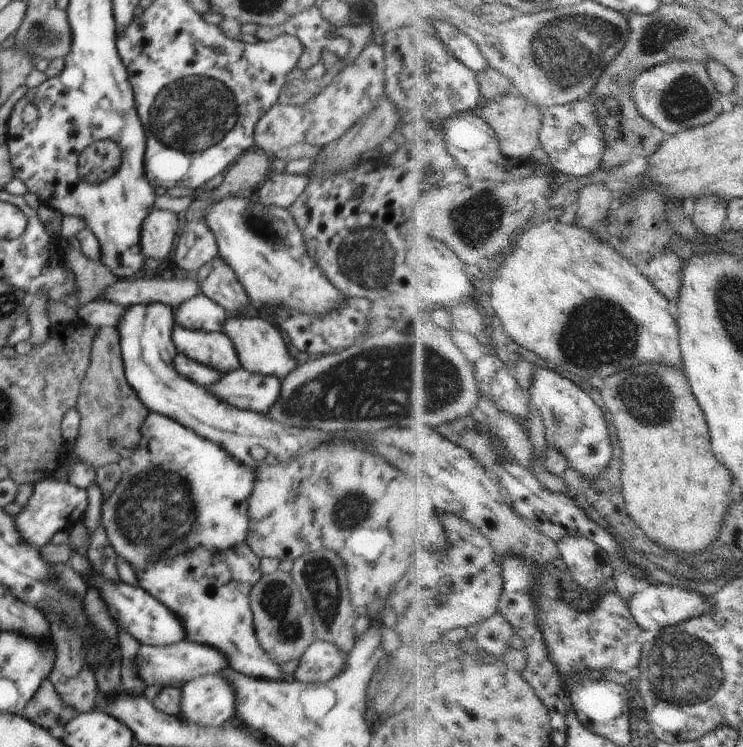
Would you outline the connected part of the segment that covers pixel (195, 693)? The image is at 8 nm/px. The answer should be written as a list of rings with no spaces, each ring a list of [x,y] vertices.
[[[207,674],[182,686],[180,718],[199,727],[222,727],[235,716],[233,685],[221,674]]]

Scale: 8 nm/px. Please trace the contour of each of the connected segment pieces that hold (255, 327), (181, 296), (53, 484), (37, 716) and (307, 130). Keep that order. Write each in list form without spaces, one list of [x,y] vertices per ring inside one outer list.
[[[256,313],[242,315],[241,317],[233,317],[227,314],[221,332],[233,342],[241,366],[249,373],[277,376],[282,380],[295,369],[296,360],[290,358],[280,331],[264,317],[258,317]]]
[[[196,273],[189,274],[187,278],[176,280],[173,277],[166,279],[143,279],[136,276],[135,280],[118,278],[108,286],[96,300],[108,301],[123,307],[131,304],[150,304],[151,302],[164,302],[176,309],[179,304],[202,294],[197,283]]]
[[[54,477],[42,479],[34,485],[28,504],[16,515],[16,526],[20,526],[20,536],[32,546],[48,542],[56,531],[69,531],[84,516],[88,506],[88,497],[84,487],[68,482],[57,482]]]
[[[48,680],[42,682],[40,690],[34,694],[26,710],[30,712],[30,720],[38,726],[46,726],[46,730],[52,730],[54,726],[64,726],[66,720],[76,716],[76,710],[62,702]]]
[[[377,38],[371,40],[355,62],[334,77],[313,100],[302,106],[276,103],[256,123],[253,137],[255,148],[276,152],[294,144],[326,146],[345,136],[348,129],[362,117],[367,117],[385,90],[385,56]]]

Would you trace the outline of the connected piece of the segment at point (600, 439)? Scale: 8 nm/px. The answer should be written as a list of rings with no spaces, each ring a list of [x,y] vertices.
[[[535,367],[530,390],[532,404],[542,412],[550,444],[559,449],[570,460],[570,466],[584,474],[590,484],[598,482],[614,452],[604,410],[578,384],[549,367]]]

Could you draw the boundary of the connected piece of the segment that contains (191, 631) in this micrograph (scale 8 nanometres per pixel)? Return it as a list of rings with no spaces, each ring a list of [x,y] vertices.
[[[246,542],[225,551],[196,546],[196,550],[188,550],[186,554],[178,554],[176,558],[170,558],[167,555],[164,556],[164,562],[152,561],[143,571],[135,571],[135,575],[138,585],[157,598],[163,605],[166,605],[180,618],[180,622],[184,622],[187,641],[201,645],[208,644],[208,646],[220,650],[226,657],[230,668],[247,674],[249,677],[284,679],[285,675],[280,671],[279,664],[275,663],[262,650],[255,635],[249,594],[262,574],[260,572],[260,559]]]

